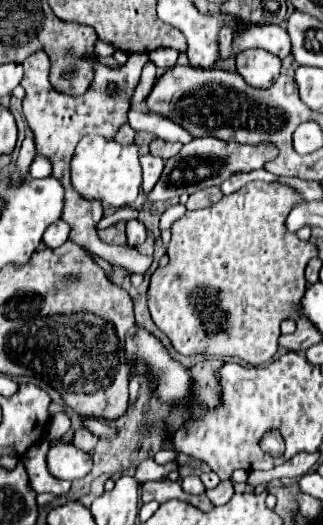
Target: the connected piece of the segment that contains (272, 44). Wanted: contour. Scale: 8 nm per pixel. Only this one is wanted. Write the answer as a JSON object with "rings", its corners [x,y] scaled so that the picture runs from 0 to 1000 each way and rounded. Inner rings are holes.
{"rings":[[[854,46],[768,50],[755,61],[731,65],[718,91],[724,91],[724,107],[768,91],[811,91],[824,99],[854,103],[867,114],[904,103],[904,84],[879,50],[854,50]]]}

